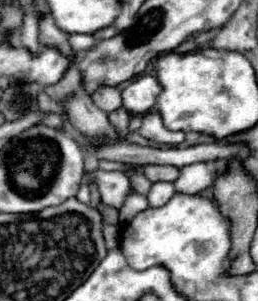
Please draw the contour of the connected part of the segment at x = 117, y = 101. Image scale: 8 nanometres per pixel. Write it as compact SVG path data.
M101 86L101 90L95 90L93 92L93 102L95 102L97 108L105 110L107 114L123 106L121 92L117 88L109 88L109 86Z

